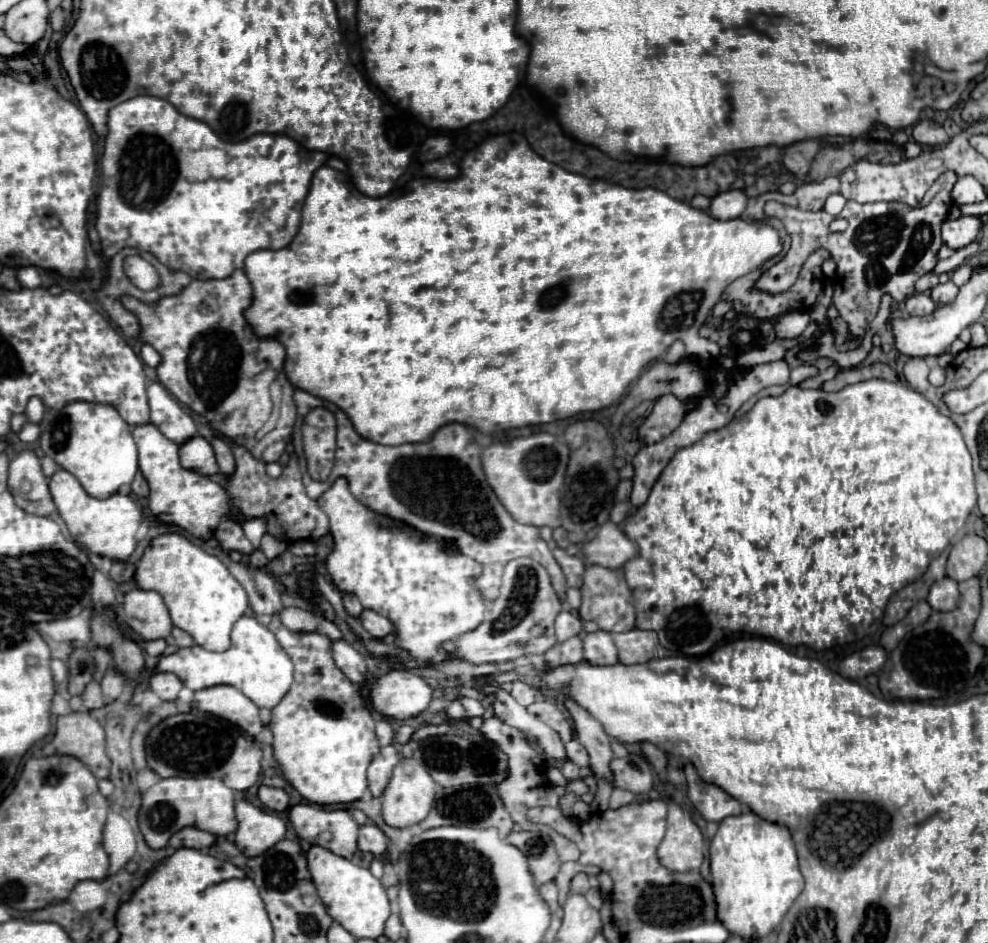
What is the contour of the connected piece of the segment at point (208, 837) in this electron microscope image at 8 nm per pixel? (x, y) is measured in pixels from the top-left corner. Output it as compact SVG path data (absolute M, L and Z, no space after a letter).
M183 828L179 836L185 848L195 848L195 850L207 850L215 842L213 834L199 828Z

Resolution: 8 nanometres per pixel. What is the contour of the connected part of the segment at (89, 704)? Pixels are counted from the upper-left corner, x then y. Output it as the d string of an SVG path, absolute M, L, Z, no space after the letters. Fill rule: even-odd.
M91 680L91 682L87 684L87 688L85 688L85 692L81 694L81 698L83 698L83 704L85 704L87 710L95 710L95 708L105 706L105 698L103 698L103 694L101 694L101 686L99 686L99 682L95 682L95 680Z

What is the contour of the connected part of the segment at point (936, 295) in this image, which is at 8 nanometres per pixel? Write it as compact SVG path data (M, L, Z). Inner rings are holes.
M947 280L945 284L939 284L931 290L931 298L937 306L945 306L945 304L951 304L955 300L957 292L959 292L959 288L951 280Z

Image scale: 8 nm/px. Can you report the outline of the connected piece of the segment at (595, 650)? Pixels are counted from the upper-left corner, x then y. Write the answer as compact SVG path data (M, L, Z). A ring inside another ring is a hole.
M591 632L583 638L583 658L593 666L617 664L617 648L609 632Z

